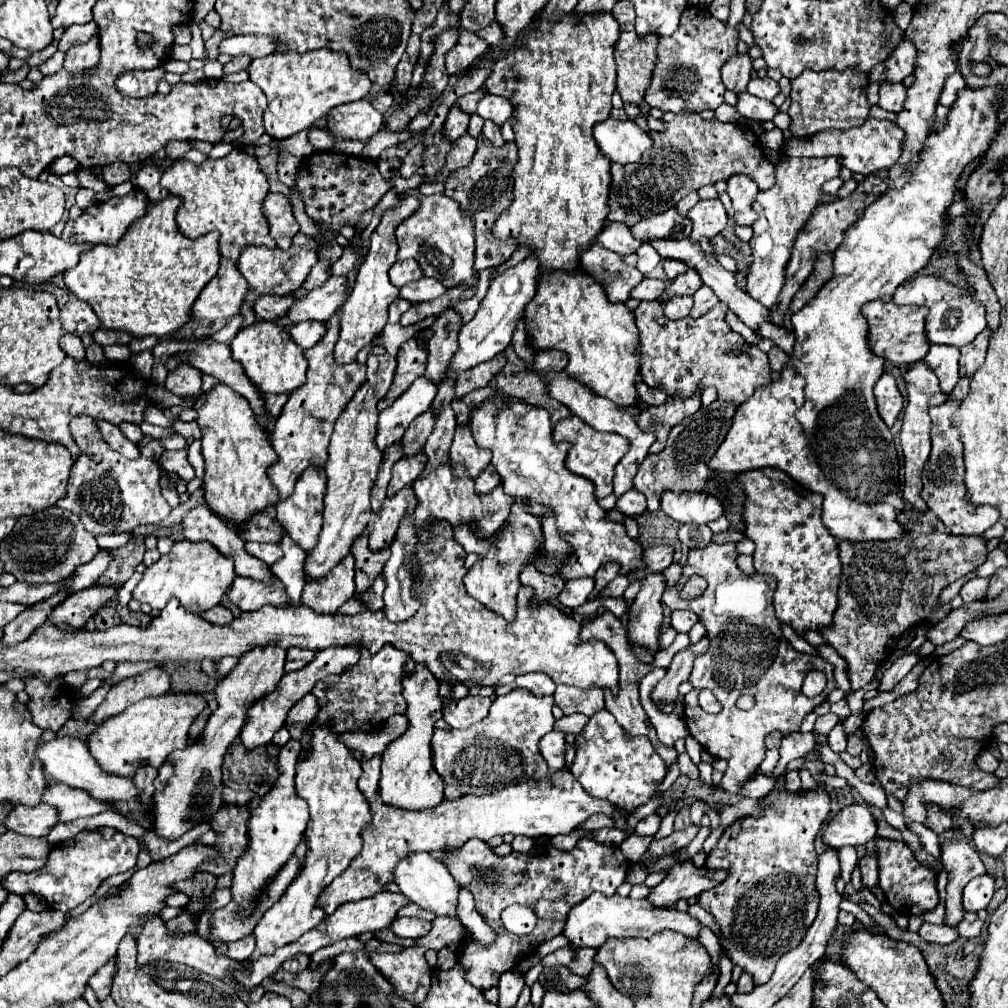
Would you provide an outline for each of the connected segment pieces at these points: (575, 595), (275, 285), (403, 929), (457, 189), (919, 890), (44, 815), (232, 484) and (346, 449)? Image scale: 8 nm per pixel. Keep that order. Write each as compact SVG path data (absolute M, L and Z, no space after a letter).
M577 578L573 582L567 582L559 602L569 606L569 608L577 608L577 606L587 602L587 598L593 592L593 588L595 588L595 580L593 578Z
M295 234L293 236L293 244L287 252L279 250L279 248L265 248L265 246L245 246L241 256L239 256L239 272L243 274L243 278L249 282L249 294L245 298L241 306L240 313L243 316L243 324L241 328L251 326L257 320L253 311L253 302L265 294L277 294L277 296L285 296L295 292L303 280L309 276L313 264L317 262L317 244L313 238L305 236L305 234Z
M395 918L391 924L391 930L399 936L399 938L423 938L429 930L431 930L431 922L425 920L417 920L417 918Z
M483 134L477 138L479 148L475 152L473 162L465 170L457 170L457 174L451 174L445 180L445 196L459 202L461 210L473 220L475 224L475 238L477 238L477 250L475 250L475 270L485 270L503 264L517 246L513 242L497 242L491 236L493 222L497 216L509 208L513 200L513 166L517 160L517 146L515 142L507 142L503 148L493 146Z
M879 837L876 841L875 848L877 850L877 862L879 862L879 886L885 892L887 902L903 916L917 916L917 914L925 914L929 910L933 910L939 902L939 894L937 894L937 874L925 866L921 866L915 858L913 852L907 848L907 844L903 842Z
M41 802L41 806L25 808L15 806L7 820L7 830L25 834L25 836L47 836L51 828L59 824L59 810L51 804Z
M217 384L215 388L203 394L203 406L197 410L195 422L203 432L203 490L209 508L225 520L241 524L249 514L261 512L263 508L275 504L279 494L267 478L267 466L271 466L277 460L277 454L271 448L267 430L257 424L249 402L241 394L233 392L229 386Z
M371 354L367 358L367 380L365 384L355 392L353 400L343 410L341 418L335 422L335 432L329 442L329 458L325 464L327 474L327 490L325 490L325 510L323 510L323 530L319 534L319 542L313 550L307 552L303 562L303 572L311 580L319 580L327 576L349 552L353 542L363 534L369 522L371 506L369 506L369 494L373 488L373 482L377 478L379 464L383 460L383 454L375 448L375 426L377 426L377 404L387 394L393 374L395 374L395 358L389 354L375 356Z

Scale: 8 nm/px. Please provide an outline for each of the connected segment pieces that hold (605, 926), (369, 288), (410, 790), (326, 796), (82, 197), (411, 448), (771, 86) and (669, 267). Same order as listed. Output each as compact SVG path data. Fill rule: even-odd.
M593 892L589 898L571 908L563 936L575 948L601 948L609 938L649 938L649 934L657 934L661 930L675 930L685 936L697 938L699 928L701 924L687 912L679 912L675 908L653 908L647 900L631 900L619 894L607 898L605 894Z
M405 196L395 208L389 208L383 218L381 224L375 228L373 236L371 236L371 246L369 252L357 272L357 280L353 286L353 292L349 296L349 300L341 306L341 336L335 344L335 362L337 364L349 364L355 360L357 352L361 348L365 348L367 344L371 344L385 328L387 324L387 310L389 304L399 298L399 288L395 288L389 282L389 268L397 262L397 242L393 242L393 234L397 230L397 226L409 216L413 214L413 210L417 210L417 198L413 196Z
M415 664L415 670L403 678L403 698L407 700L409 728L397 740L393 740L383 752L379 796L385 804L405 810L427 810L443 802L443 782L433 770L429 738L433 736L433 724L441 718L443 702L439 698L439 680L427 668L427 664Z
M315 726L311 738L307 734L303 736L301 746L301 756L307 756L307 760L297 762L295 788L297 796L309 804L311 812L311 822L305 830L307 856L297 878L287 886L281 900L275 902L257 922L257 946L251 954L253 960L263 954L273 954L277 948L295 942L325 918L325 912L317 906L317 898L323 888L345 872L349 862L359 854L363 846L361 832L373 820L369 802L357 788L357 780L363 772L361 762L355 760L351 750L337 740L337 734L333 734L329 726Z
M79 188L75 198L77 198L77 206L79 208L87 208L87 206L91 206L95 202L95 192L89 190L89 188Z
M427 410L425 414L417 416L409 424L409 428L407 428L407 432L405 432L403 440L401 440L403 456L409 458L409 456L419 454L423 450L427 438L429 438L429 434L431 434L431 430L433 430L433 414L429 414L429 410Z
M753 78L753 80L749 80L747 90L753 96L763 98L763 100L773 100L781 92L779 84L775 80L771 80L771 78Z
M667 258L667 260L663 260L663 268L665 268L667 278L669 278L669 280L673 280L673 278L677 278L679 274L683 274L683 272L687 270L687 264L685 264L685 262L681 262L681 260Z

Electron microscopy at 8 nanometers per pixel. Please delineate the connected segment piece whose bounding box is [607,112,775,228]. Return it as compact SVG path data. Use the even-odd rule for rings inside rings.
M665 112L665 132L651 132L653 148L641 156L641 162L629 166L611 164L611 194L609 220L625 222L629 228L643 218L651 218L673 208L689 192L701 186L727 180L731 174L753 178L759 190L767 190L775 182L775 166L767 162L761 140L745 124L705 120L697 112L673 114Z

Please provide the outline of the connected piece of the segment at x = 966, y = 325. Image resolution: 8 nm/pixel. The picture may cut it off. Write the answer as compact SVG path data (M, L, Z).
M915 276L907 282L903 282L895 296L895 304L913 304L913 306L929 306L927 314L927 338L931 344L951 344L951 346L965 346L975 340L979 332L987 328L985 322L985 306L977 302L971 294L971 290L955 286L953 282L943 280L941 276Z

